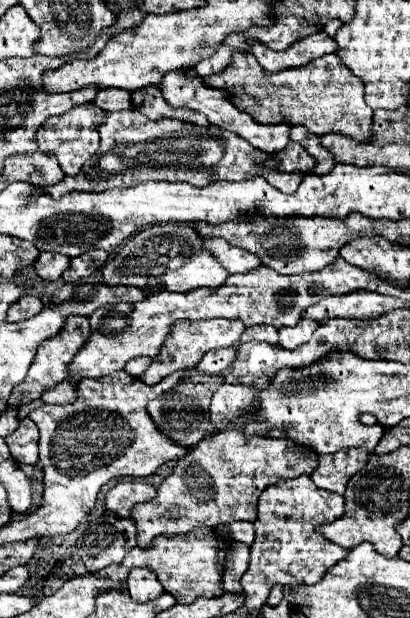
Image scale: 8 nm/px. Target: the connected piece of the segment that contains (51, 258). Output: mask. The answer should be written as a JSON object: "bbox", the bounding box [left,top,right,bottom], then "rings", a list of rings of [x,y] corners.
{"bbox":[35,251,69,281],"rings":[[[43,251],[39,259],[35,261],[35,273],[45,279],[45,281],[55,281],[61,277],[61,273],[69,267],[69,257],[67,255],[57,255],[57,253],[47,253]]]}

